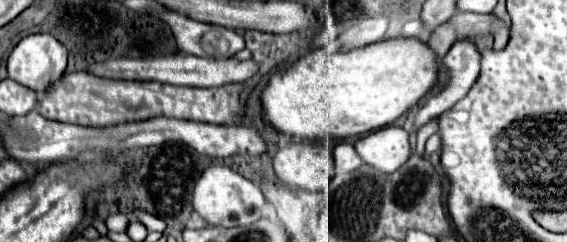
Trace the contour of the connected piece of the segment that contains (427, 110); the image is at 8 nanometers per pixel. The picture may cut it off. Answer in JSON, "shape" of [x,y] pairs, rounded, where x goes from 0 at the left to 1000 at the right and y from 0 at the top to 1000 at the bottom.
{"shape":[[[824,161],[806,169],[799,202],[781,236],[781,269],[792,285],[792,335],[771,393],[760,393],[739,442],[732,483],[732,541],[795,450],[810,409],[824,393],[845,310],[845,219]]]}

